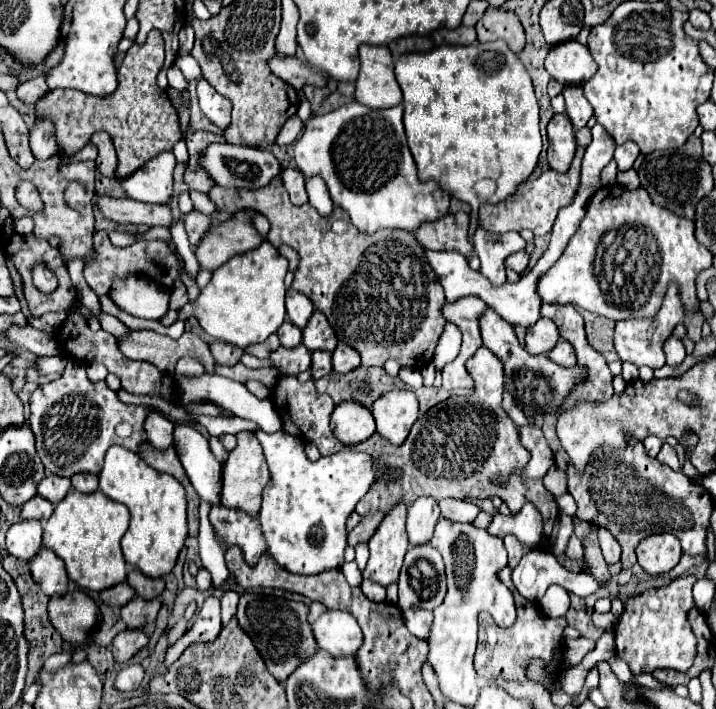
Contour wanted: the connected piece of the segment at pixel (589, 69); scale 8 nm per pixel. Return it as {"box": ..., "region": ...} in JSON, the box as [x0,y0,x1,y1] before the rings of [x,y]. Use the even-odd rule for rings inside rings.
{"box":[546,41,596,85],"region":[[[566,41],[548,51],[546,71],[562,85],[584,85],[594,77],[596,63],[586,45]]]}

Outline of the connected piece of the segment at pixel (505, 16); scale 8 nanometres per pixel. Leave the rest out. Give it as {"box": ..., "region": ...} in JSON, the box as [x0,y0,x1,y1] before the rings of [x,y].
{"box":[476,9,526,53],"region":[[[488,9],[484,17],[476,23],[478,31],[478,43],[488,43],[494,39],[502,39],[508,43],[508,47],[514,53],[520,53],[526,45],[524,29],[518,17],[510,11],[498,11],[498,9]]]}

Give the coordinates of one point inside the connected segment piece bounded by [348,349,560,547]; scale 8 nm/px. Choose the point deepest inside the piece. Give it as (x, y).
(465, 447)

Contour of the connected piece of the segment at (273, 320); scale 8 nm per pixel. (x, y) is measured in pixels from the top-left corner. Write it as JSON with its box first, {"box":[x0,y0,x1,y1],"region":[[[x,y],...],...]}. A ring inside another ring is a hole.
{"box":[178,241,288,349],"region":[[[262,241],[256,249],[240,253],[220,265],[210,283],[200,291],[196,303],[187,303],[178,310],[179,320],[198,317],[200,327],[226,343],[234,343],[246,349],[252,343],[264,341],[268,335],[276,333],[286,321],[284,309],[284,275],[288,271],[288,259],[278,253],[270,241]]]}

